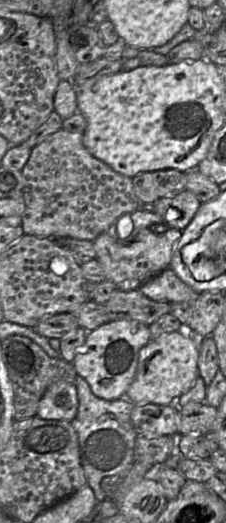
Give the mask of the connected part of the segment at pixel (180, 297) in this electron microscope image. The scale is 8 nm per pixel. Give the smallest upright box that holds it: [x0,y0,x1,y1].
[138,268,199,303]

